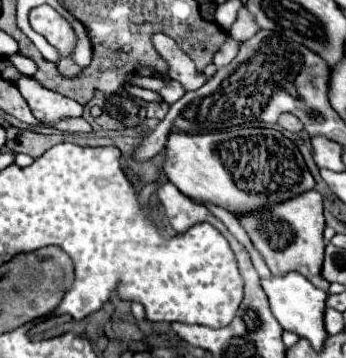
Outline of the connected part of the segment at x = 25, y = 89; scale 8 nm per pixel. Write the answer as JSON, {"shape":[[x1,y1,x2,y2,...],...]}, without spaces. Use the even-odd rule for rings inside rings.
{"shape":[[20,77,20,81,16,81,16,87,40,121,52,123,62,117,82,117,84,107,80,103,44,89,32,77]]}

